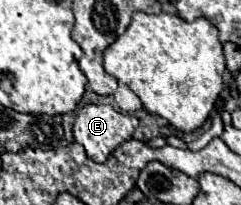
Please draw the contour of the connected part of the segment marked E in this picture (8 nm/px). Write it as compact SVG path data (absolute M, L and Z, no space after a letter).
M85 105L77 113L73 135L93 161L105 163L113 149L133 137L133 123L111 105Z

